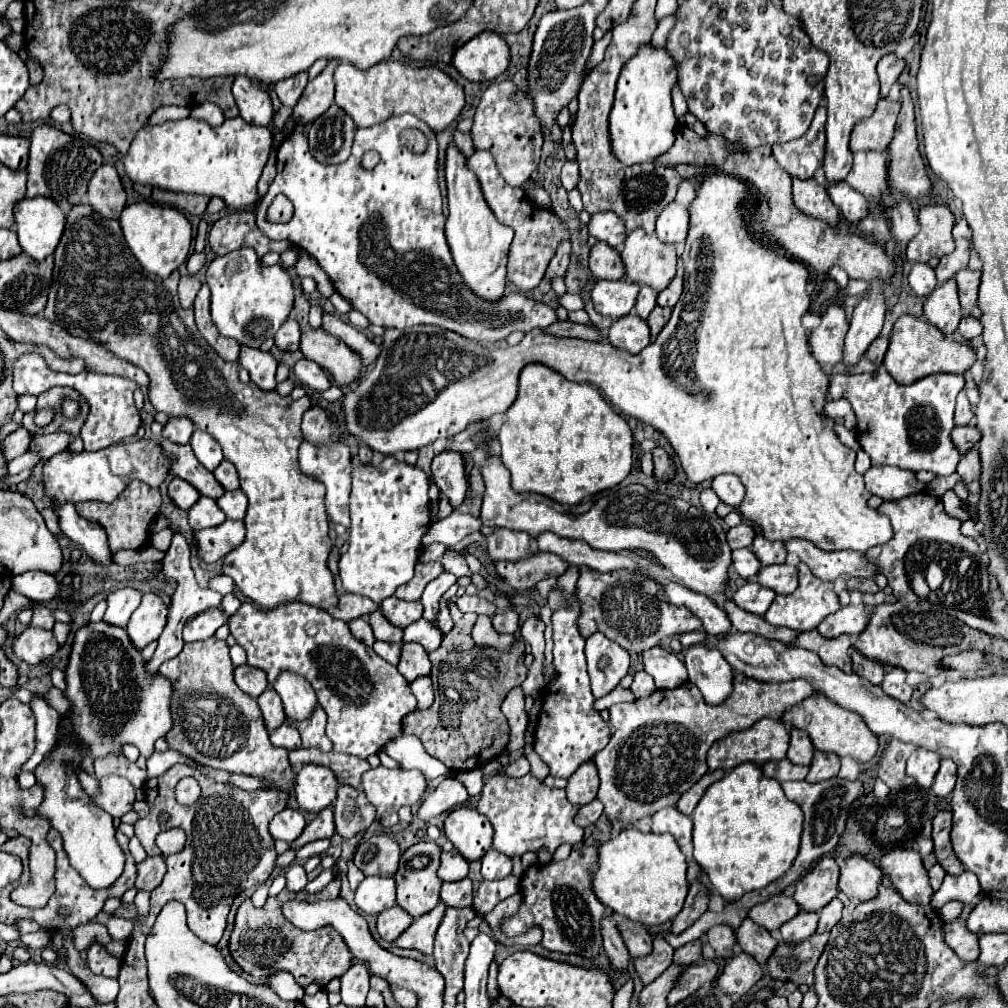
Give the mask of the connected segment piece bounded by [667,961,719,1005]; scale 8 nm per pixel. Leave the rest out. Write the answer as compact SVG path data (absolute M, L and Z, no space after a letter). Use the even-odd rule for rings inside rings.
M701 961L695 965L687 965L669 993L669 999L667 999L669 1005L679 1003L687 995L693 995L703 983L713 981L717 977L717 971L719 971L719 965L715 961Z

